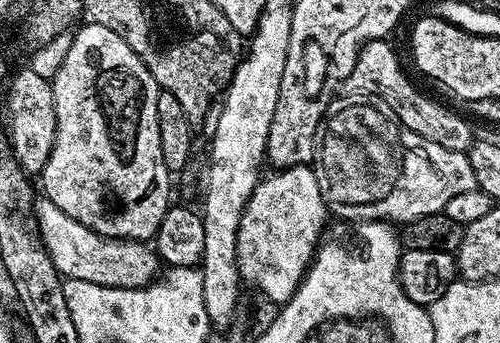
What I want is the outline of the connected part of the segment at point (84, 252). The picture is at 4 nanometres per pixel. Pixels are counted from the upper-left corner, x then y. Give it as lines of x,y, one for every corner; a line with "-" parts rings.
45,196
35,201
33,211
38,235
63,279
88,280
88,284
104,284
108,288
140,288
159,277
160,259
153,245
100,236
84,224
72,220
68,212
56,208
56,204

